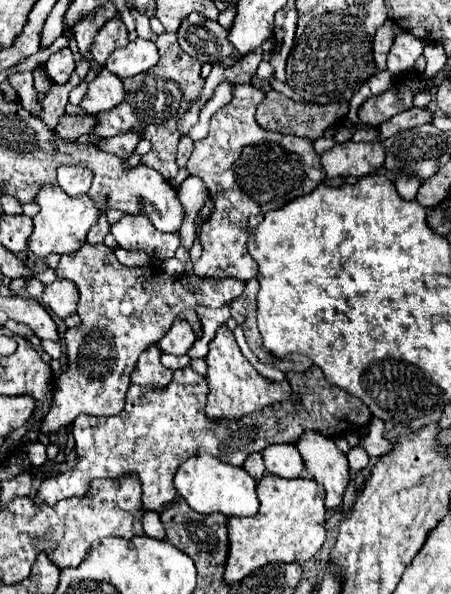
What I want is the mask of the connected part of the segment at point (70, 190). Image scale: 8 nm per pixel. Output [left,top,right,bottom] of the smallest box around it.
[57,166,91,196]

